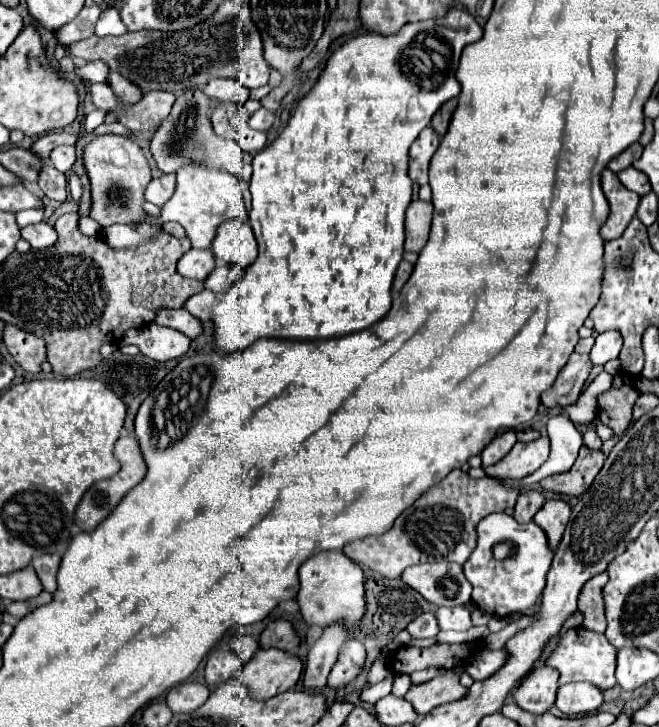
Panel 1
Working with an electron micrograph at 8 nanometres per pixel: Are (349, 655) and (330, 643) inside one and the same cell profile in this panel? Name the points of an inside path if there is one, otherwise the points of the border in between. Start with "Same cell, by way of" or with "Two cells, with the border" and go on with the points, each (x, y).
Two cells, with the border (327, 687), (328, 676), (334, 664), (338, 661), (340, 650), (344, 642), (351, 636)

